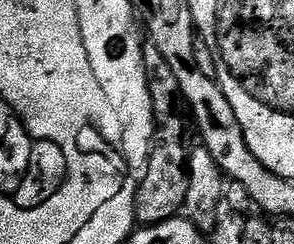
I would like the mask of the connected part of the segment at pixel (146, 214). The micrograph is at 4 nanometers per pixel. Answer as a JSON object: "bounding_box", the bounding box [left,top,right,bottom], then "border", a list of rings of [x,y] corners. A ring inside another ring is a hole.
{"bounding_box":[135,46,193,225],"border":[[[147,46],[143,50],[145,74],[149,94],[153,98],[153,118],[155,119],[155,143],[151,145],[151,156],[147,159],[147,166],[143,169],[143,179],[135,192],[135,219],[140,225],[153,225],[178,217],[181,204],[185,202],[185,194],[189,194],[189,170],[187,163],[191,157],[189,143],[187,144],[187,131],[192,131],[193,121],[185,98],[181,94],[181,86],[173,70],[169,70],[169,62],[161,58],[161,50]]]}

